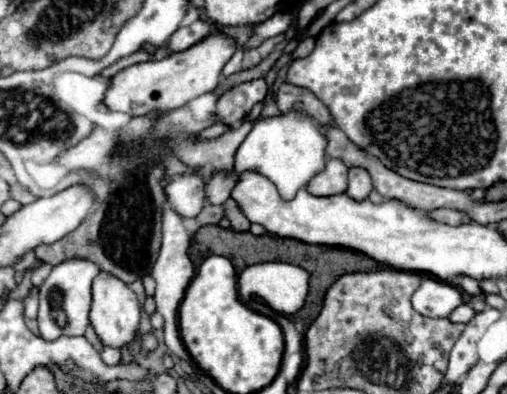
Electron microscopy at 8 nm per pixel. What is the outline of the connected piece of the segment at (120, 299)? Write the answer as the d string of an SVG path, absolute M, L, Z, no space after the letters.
M102 270L92 282L90 322L92 322L98 338L106 346L120 348L124 344L130 344L136 338L136 330L138 330L138 322L140 322L140 304L138 304L136 294L128 288L128 284L120 282L120 278Z

